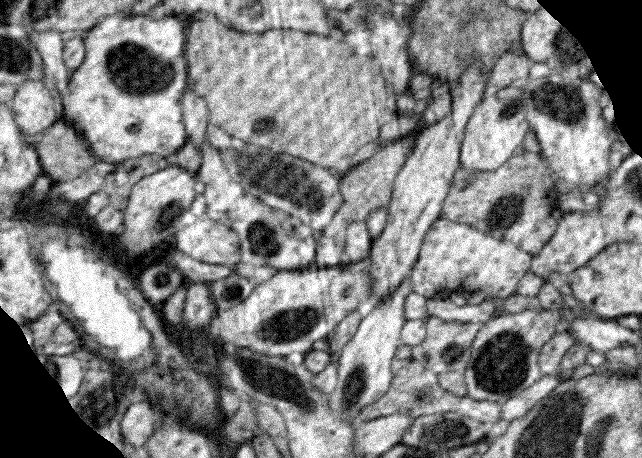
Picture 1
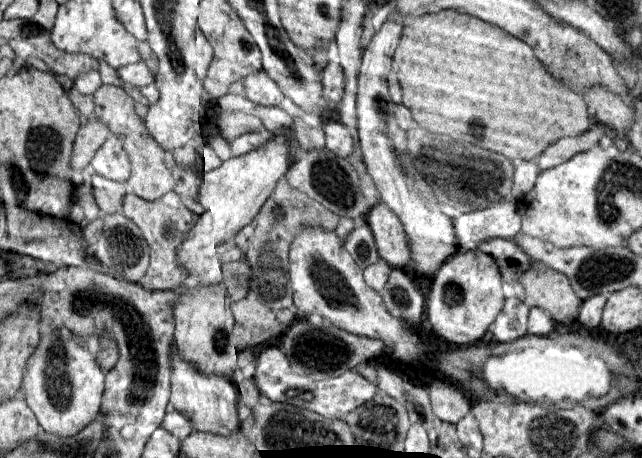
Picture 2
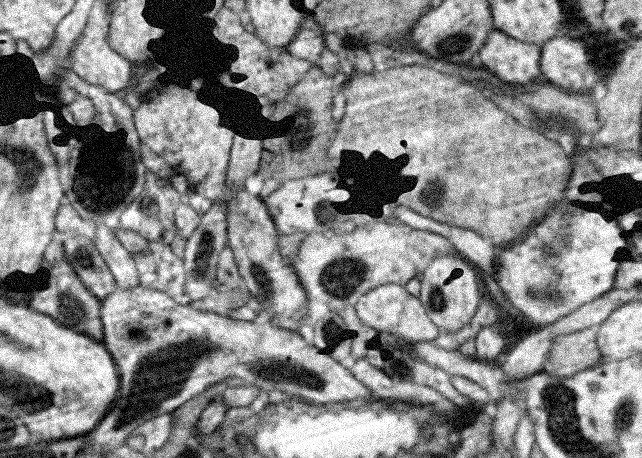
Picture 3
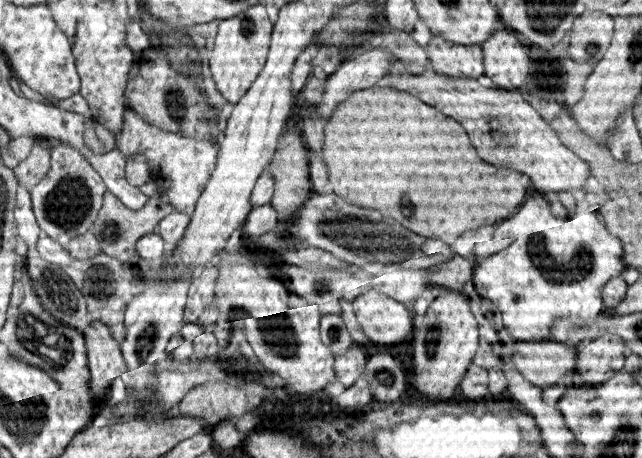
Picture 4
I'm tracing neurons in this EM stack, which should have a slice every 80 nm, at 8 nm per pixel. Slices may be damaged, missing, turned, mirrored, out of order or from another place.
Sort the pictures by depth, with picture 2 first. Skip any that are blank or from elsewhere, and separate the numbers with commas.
2, 4, 1, 3

